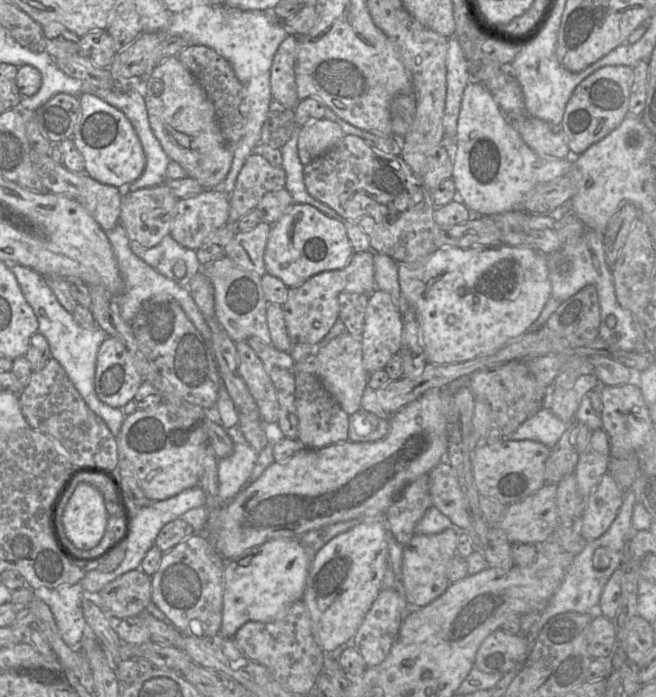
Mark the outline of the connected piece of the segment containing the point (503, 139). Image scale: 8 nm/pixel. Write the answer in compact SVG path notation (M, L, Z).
M471 80L467 84L458 119L452 178L457 189L457 198L470 209L473 216L490 217L518 209L525 196L537 185L567 176L571 167L570 156L559 159L537 154L524 142L491 92L479 81Z

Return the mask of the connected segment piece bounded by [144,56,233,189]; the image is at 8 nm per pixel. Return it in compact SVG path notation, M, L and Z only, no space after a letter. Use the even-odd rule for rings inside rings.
M177 56L148 73L144 98L150 126L171 161L179 163L204 189L221 188L232 165L233 150L221 133L206 91Z

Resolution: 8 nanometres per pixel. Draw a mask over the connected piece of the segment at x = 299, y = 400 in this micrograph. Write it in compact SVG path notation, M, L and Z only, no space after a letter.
M296 373L295 409L298 417L297 440L304 448L322 448L348 439L349 415L339 406L314 374Z

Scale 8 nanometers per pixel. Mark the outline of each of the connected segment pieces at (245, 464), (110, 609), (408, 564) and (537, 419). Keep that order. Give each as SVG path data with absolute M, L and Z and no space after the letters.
M240 426L226 429L233 442L233 452L218 460L219 498L227 503L247 486L258 454L245 439Z
M140 568L131 570L100 590L96 601L112 620L139 616L151 602L151 577Z
M451 527L437 534L414 534L409 543L404 546L400 588L412 608L428 605L449 587L447 566L457 553L459 532L464 531Z
M545 406L505 439L511 441L531 440L552 449L568 429L569 424L560 420Z

